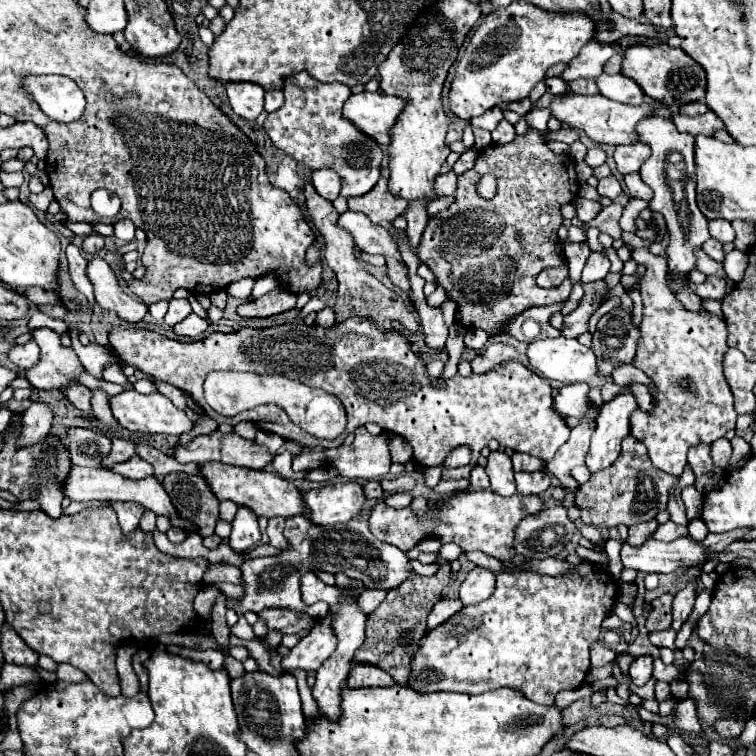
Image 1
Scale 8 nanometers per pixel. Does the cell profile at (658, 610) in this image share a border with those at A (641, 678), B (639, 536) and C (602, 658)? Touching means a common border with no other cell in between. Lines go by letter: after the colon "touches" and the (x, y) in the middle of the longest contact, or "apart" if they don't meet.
A: apart
B: apart
C: apart

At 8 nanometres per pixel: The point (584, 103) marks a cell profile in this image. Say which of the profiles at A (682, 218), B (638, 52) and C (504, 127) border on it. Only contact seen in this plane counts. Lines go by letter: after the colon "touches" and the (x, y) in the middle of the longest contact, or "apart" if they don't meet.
A: touches (648, 117)
B: touches (662, 101)
C: apart

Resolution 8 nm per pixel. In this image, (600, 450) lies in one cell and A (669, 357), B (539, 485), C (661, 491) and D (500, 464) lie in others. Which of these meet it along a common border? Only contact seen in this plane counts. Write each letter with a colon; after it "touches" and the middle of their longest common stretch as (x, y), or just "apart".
A: touches (631, 422)
B: apart
C: touches (617, 456)
D: apart

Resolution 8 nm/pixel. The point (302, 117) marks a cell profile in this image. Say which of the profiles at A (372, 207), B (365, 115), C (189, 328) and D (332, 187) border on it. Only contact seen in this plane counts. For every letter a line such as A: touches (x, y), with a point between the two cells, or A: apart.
A: touches (364, 193)
B: touches (355, 123)
C: apart
D: touches (337, 175)

